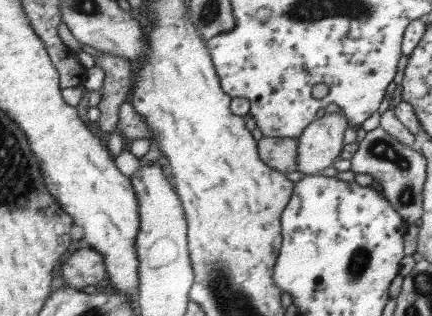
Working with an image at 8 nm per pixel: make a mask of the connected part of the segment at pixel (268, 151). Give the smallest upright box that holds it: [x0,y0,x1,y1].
[259,137,298,172]

